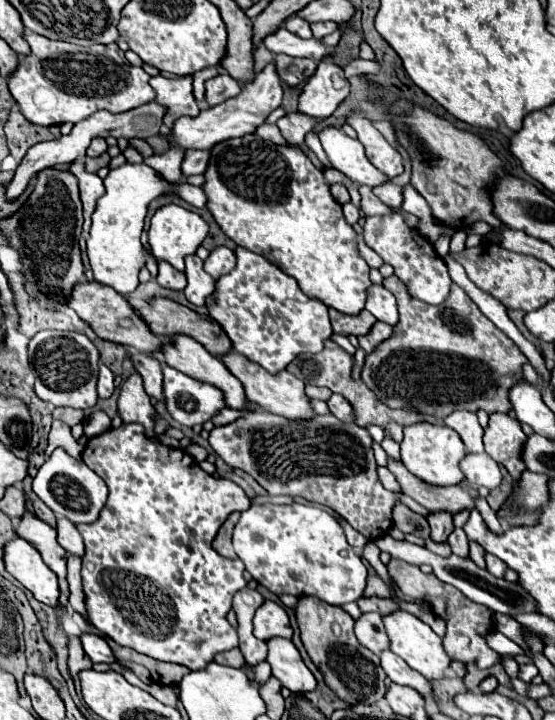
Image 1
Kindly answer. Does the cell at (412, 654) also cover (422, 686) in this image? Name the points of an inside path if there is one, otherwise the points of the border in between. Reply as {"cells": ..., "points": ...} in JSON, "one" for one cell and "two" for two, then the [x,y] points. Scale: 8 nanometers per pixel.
{"cells":"two","points":[[389,649],[392,653],[406,661],[412,669],[415,669],[415,672],[421,673],[426,679],[430,680]]}

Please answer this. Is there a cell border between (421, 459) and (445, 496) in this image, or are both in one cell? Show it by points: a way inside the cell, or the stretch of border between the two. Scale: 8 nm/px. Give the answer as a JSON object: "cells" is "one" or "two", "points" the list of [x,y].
{"cells":"two","points":[[402,462],[410,473],[419,477],[419,480],[426,481],[427,484],[439,486],[459,485]]}

